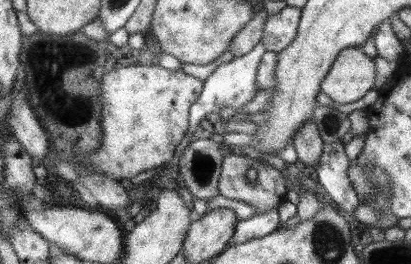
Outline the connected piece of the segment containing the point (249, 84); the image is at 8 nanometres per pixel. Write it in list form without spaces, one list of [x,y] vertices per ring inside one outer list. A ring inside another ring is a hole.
[[[259,41],[253,47],[253,50],[250,50],[247,54],[241,55],[240,57],[235,57],[231,62],[226,62],[218,66],[218,68],[209,75],[209,78],[204,80],[201,94],[189,109],[189,128],[187,128],[187,134],[185,134],[183,140],[181,140],[177,148],[175,148],[174,156],[180,157],[180,155],[183,154],[186,146],[190,143],[191,136],[196,132],[197,128],[200,127],[199,122],[208,114],[217,114],[223,107],[240,110],[241,107],[245,107],[247,103],[251,102],[251,99],[253,99],[253,96],[255,96],[258,91],[256,89],[257,68],[259,68],[259,63],[265,51],[263,43]]]

